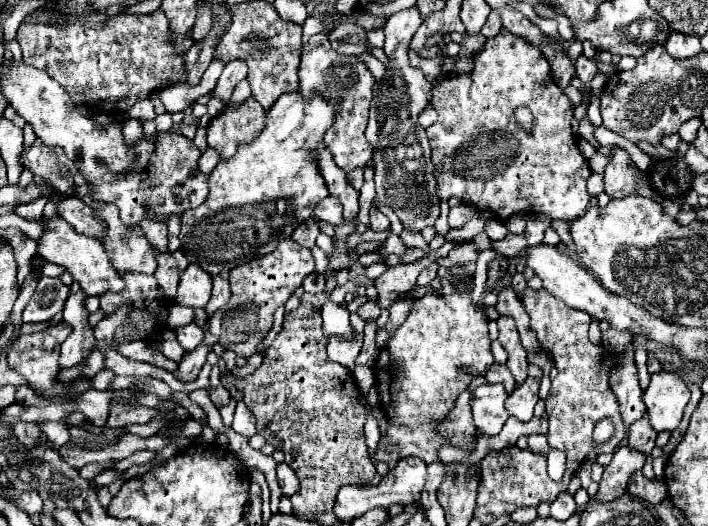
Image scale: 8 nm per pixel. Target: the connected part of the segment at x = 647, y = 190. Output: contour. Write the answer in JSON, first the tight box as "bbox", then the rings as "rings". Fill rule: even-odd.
{"bbox":[596,146,667,204],"rings":[[[601,146],[596,150],[603,155],[611,155],[611,161],[605,167],[605,179],[603,179],[603,191],[611,199],[621,199],[627,195],[643,195],[651,197],[657,203],[663,204],[667,198],[661,197],[650,185],[647,185],[641,177],[641,171],[637,165],[633,165],[627,151],[619,147]]]}

